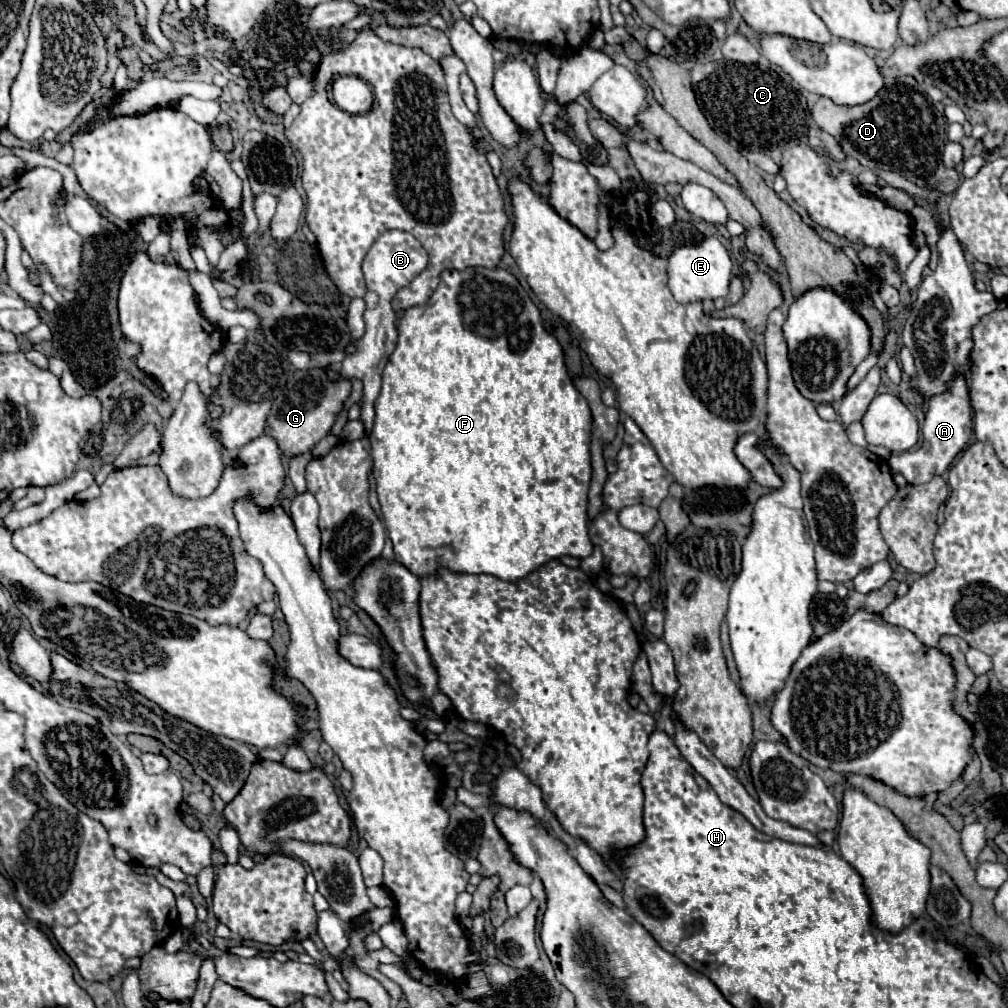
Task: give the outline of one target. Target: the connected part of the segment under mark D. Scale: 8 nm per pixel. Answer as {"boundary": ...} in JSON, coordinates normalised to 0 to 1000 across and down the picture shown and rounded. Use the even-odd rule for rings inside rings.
{"boundary":[[[905,75],[889,77],[863,101],[851,105],[831,105],[823,97],[813,97],[808,103],[806,117],[813,129],[825,133],[833,141],[841,155],[849,157],[859,167],[887,169],[915,188],[929,188],[933,192],[942,192],[952,183],[950,171],[938,167],[933,157],[938,143],[937,113],[921,99],[921,93]]]}

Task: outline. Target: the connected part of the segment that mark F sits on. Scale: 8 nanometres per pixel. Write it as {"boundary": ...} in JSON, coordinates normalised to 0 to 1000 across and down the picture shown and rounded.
{"boundary":[[[462,266],[462,268],[440,268],[437,272],[437,282],[431,288],[429,296],[419,302],[419,304],[409,304],[401,310],[401,313],[395,317],[395,339],[391,349],[387,351],[381,369],[379,369],[379,387],[371,399],[371,407],[373,407],[373,415],[371,415],[371,423],[367,429],[367,450],[371,456],[371,474],[373,474],[373,486],[375,486],[375,496],[379,502],[379,510],[383,516],[383,524],[385,524],[385,532],[391,538],[391,548],[393,548],[393,556],[397,560],[401,560],[405,565],[409,565],[409,569],[413,571],[423,571],[429,569],[433,565],[433,562],[440,562],[448,567],[462,567],[462,569],[488,569],[496,575],[502,577],[512,577],[516,573],[520,573],[522,569],[526,569],[528,565],[532,565],[532,562],[538,562],[540,558],[548,556],[548,554],[556,554],[556,552],[569,552],[569,554],[581,554],[587,550],[585,544],[585,532],[583,532],[583,484],[585,484],[585,474],[587,474],[587,462],[585,462],[585,435],[587,435],[587,409],[585,403],[581,399],[581,395],[567,383],[567,375],[563,373],[562,361],[560,361],[560,349],[558,343],[554,341],[554,337],[542,329],[540,321],[538,321],[538,313],[536,308],[530,304],[530,300],[526,298],[524,290],[516,284],[516,280],[500,266]]]}

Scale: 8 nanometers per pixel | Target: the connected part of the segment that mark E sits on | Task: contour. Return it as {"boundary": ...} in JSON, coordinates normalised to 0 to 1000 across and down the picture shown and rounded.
{"boundary":[[[698,234],[692,240],[669,246],[663,256],[663,284],[671,300],[688,298],[708,298],[722,292],[722,282],[726,276],[726,258],[722,248],[710,234]]]}

